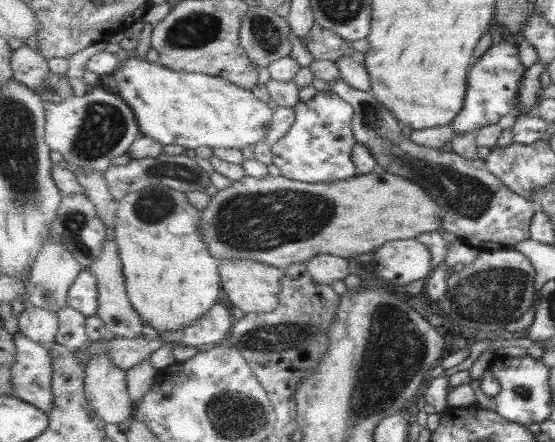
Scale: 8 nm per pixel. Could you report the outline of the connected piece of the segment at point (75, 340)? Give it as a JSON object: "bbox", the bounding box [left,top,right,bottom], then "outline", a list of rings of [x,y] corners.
{"bbox":[55,304,91,349],"outline":[[[69,304],[58,312],[59,331],[55,341],[68,345],[71,349],[82,348],[91,338],[87,333],[88,316],[79,310],[72,308]]]}

